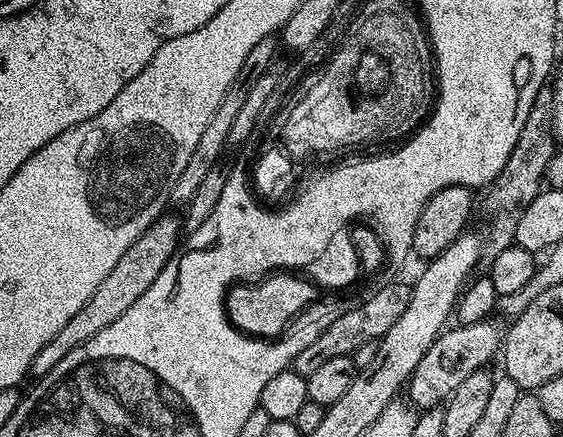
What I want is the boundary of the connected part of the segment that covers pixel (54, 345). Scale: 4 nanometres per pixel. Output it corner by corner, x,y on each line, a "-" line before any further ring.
168,217
157,218
150,224
150,228
146,228
146,232
142,232
142,236
138,236
138,240
134,240
134,244
130,248
126,248
126,252
122,252
118,264
114,264
110,276
106,276
106,280
102,280
102,284
98,284
94,296
90,296
88,303
78,312
74,312
74,316
70,316
70,321
59,330
58,336
53,336
39,350
38,356
34,356
32,361
30,374
33,379
44,378
46,372
50,372
50,368
54,368
54,364
58,364
58,360
70,356
70,352
74,352
74,348
86,344
86,340
90,340
90,336
98,336
98,332
102,332
102,328
110,328
110,324
114,324
114,320
118,320
118,316
122,316
122,312
126,312
126,308
130,308
130,304
134,304
134,300
138,300
138,296
142,296
142,292
146,292
146,288
150,288
154,284
154,280
158,280
158,272
162,272
162,268
166,268
166,264
177,254
178,247
182,242
181,219

